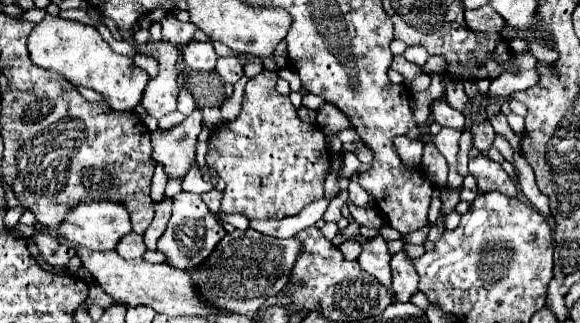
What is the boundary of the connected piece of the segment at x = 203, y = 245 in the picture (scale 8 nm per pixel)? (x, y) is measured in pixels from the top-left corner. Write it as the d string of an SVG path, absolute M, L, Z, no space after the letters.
M181 192L173 200L173 214L167 224L167 230L157 242L157 250L163 252L165 264L173 268L181 268L181 270L193 270L193 268L199 268L207 260L207 256L211 256L213 248L225 234L227 232L223 230L219 220L207 210L201 196Z

